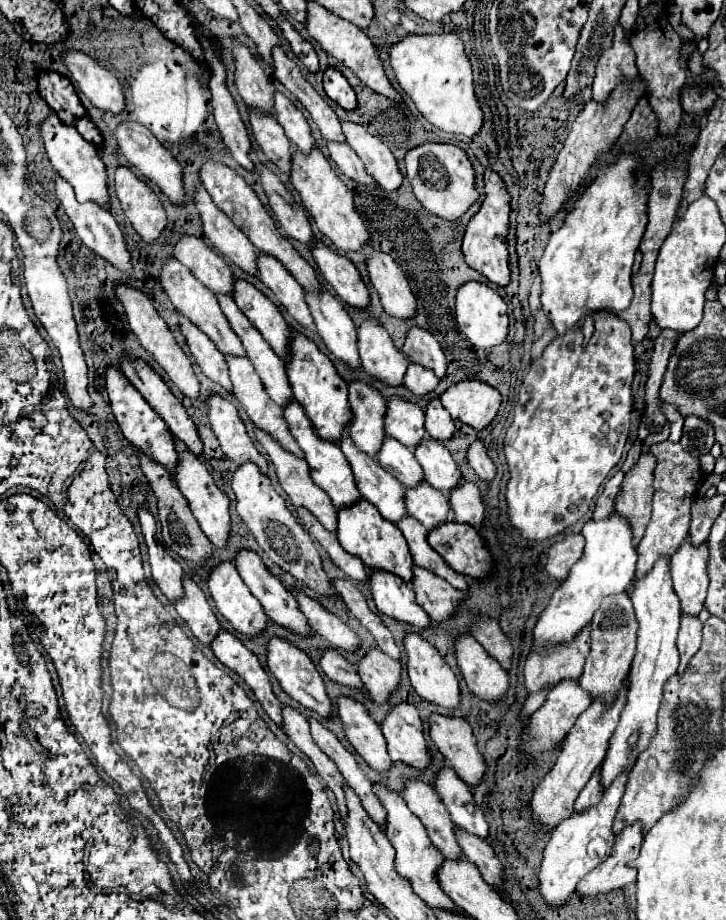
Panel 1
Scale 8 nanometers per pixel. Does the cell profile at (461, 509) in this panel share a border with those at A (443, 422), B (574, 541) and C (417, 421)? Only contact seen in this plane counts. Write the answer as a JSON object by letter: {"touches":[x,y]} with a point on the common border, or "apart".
{"A":"apart","B":"apart","C":"apart"}

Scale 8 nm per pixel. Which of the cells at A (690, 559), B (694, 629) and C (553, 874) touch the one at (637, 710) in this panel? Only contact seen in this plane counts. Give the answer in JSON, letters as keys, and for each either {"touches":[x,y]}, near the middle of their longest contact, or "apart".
{"A":{"touches":[673,586]},"B":{"touches":[676,643]},"C":{"touches":[615,776]}}

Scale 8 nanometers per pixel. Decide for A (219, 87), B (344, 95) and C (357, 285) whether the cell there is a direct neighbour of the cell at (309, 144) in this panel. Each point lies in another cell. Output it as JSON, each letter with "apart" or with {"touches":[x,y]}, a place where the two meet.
{"A":"apart","B":"apart","C":"apart"}

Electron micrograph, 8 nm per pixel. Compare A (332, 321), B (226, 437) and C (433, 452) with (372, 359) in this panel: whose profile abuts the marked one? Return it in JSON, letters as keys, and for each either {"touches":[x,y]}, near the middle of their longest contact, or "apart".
{"A":{"touches":[358,349]},"B":"apart","C":"apart"}

